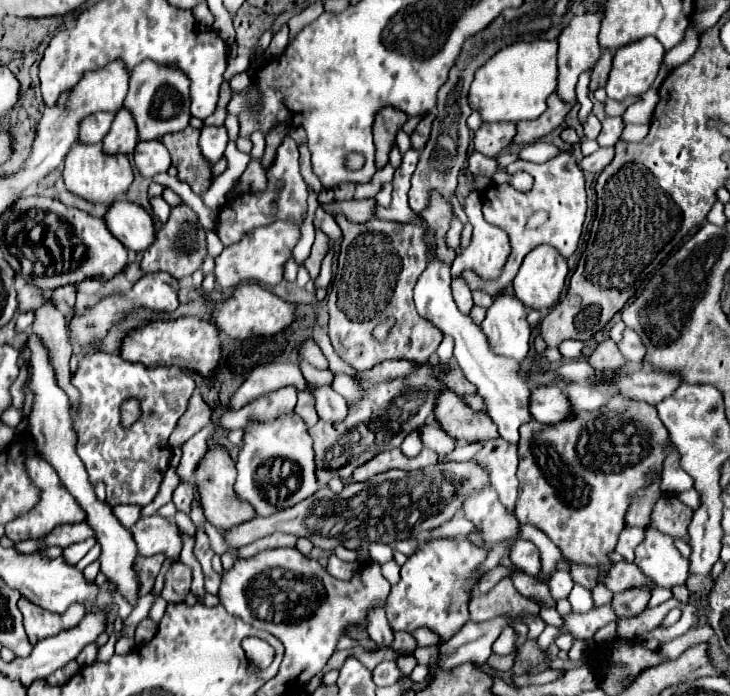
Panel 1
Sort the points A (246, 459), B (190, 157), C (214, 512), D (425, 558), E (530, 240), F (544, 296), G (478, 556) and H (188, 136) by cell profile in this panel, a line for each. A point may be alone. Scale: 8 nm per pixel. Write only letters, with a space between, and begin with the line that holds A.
A
B H
C
D G
E
F

